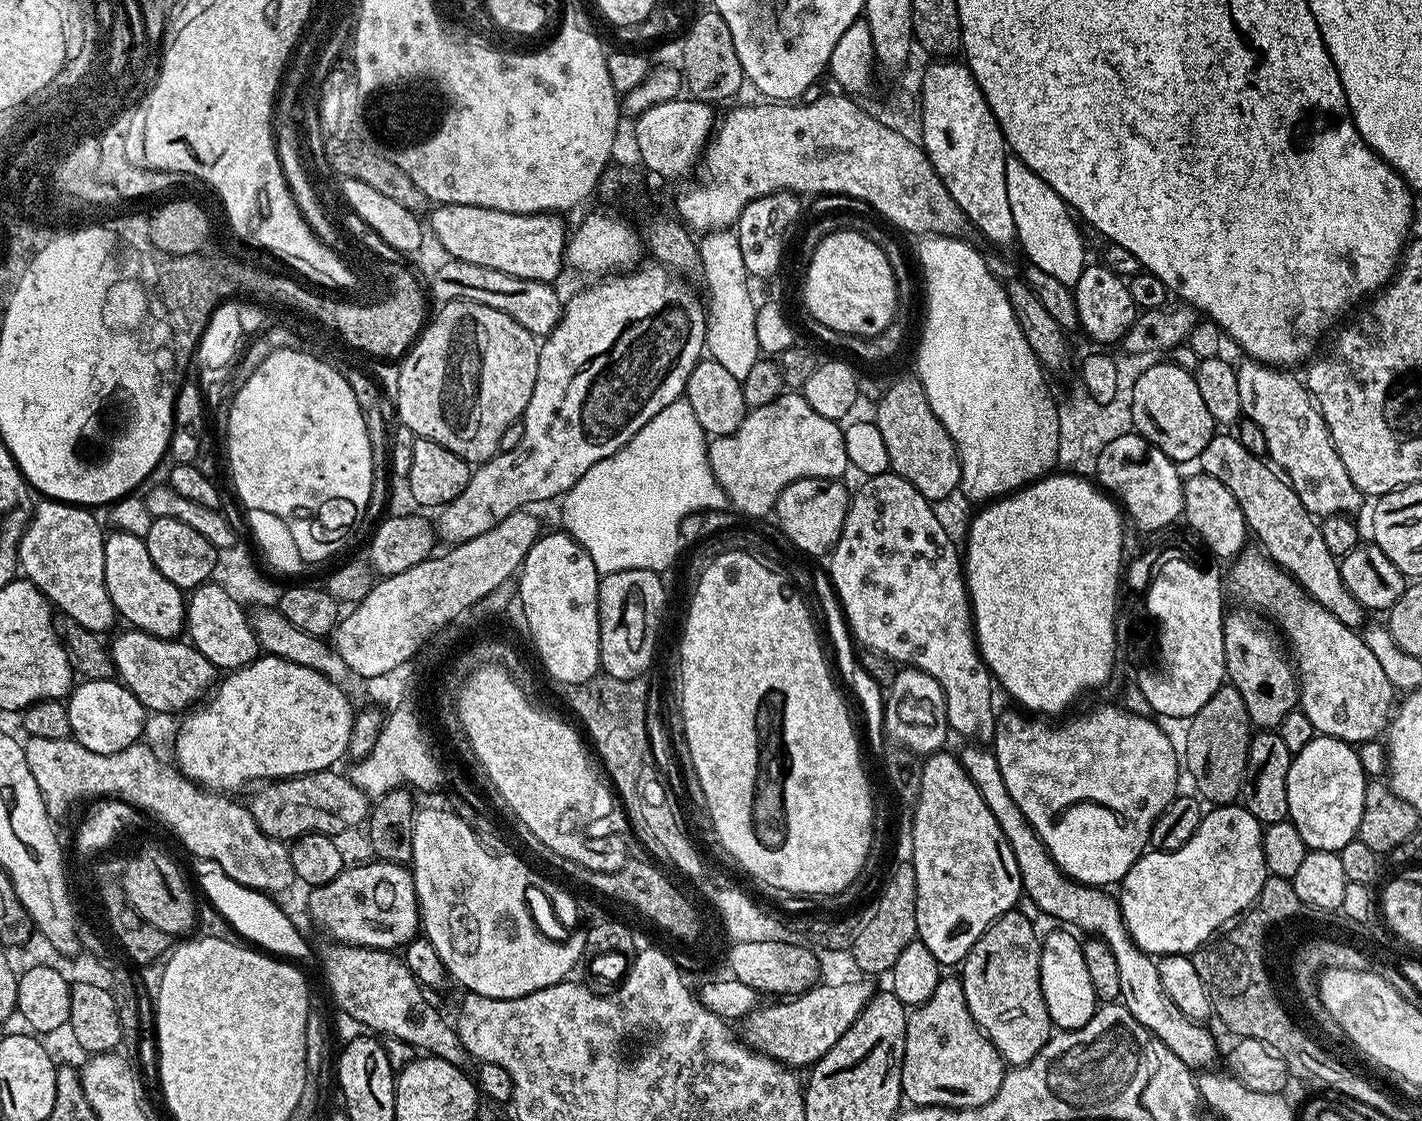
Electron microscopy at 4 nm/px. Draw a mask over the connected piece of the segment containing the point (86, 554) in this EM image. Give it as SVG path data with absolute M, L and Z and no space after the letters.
M51 498L41 501L37 508L35 505L28 527L20 537L19 571L59 611L61 608L67 619L86 626L91 632L111 633L117 627L118 613L106 590L105 529L100 529L92 513L95 511L87 507Z

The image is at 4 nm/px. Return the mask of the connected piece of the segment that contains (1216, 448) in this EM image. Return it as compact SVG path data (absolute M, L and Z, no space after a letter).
M1217 434L1212 437L1206 450L1202 450L1198 468L1210 478L1218 478L1218 482L1222 482L1222 486L1226 486L1226 490L1230 490L1230 494L1234 494L1244 515L1244 521L1248 524L1249 533L1255 539L1256 536L1260 539L1259 547L1263 549L1268 559L1273 560L1279 568L1283 568L1289 576L1293 576L1304 587L1308 596L1314 598L1314 602L1318 602L1326 610L1330 610L1330 614L1334 614L1334 618L1338 618L1338 622L1342 622L1348 628L1359 629L1361 627L1360 623L1366 616L1365 609L1361 608L1358 598L1354 598L1354 594L1350 594L1350 590L1346 590L1346 582L1342 582L1338 558L1334 554L1330 554L1330 549L1326 547L1319 523L1314 519L1312 513L1306 510L1306 506L1302 506L1298 494L1294 494L1292 485L1271 463L1250 454L1250 450L1246 450L1246 446L1242 446L1242 442L1238 442L1235 435Z

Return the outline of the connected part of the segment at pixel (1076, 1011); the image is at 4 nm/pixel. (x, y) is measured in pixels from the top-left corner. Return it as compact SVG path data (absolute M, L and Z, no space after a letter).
M1068 930L1052 932L1043 937L1040 946L1040 985L1042 998L1046 998L1046 1010L1057 1029L1081 1028L1090 1022L1098 1007L1094 985L1086 971L1086 958L1082 958L1082 943Z

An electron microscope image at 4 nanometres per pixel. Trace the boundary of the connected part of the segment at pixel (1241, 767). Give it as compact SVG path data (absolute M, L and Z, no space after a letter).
M1223 683L1220 689L1187 721L1188 733L1184 736L1184 748L1182 744L1182 760L1186 765L1186 772L1192 775L1192 780L1196 783L1196 788L1205 801L1213 800L1213 805L1230 804L1239 801L1244 788L1244 771L1248 765L1248 751L1250 742L1254 735L1254 725L1250 714L1246 714L1246 702L1242 702L1242 694L1230 683Z

